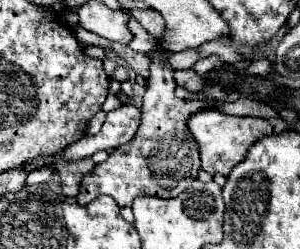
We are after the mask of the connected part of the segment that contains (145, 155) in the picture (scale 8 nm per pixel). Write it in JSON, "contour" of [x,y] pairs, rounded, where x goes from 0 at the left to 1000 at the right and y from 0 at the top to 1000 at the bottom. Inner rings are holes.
{"contour":[[[517,173],[510,205],[490,213],[503,229],[503,269],[497,269],[497,325],[490,325],[490,365],[477,382],[477,430],[470,430],[470,502],[457,518],[457,542],[443,550],[443,566],[417,574],[410,590],[390,590],[363,639],[350,655],[317,663],[317,679],[277,711],[270,727],[270,759],[257,783],[257,807],[270,823],[290,823],[297,807],[310,807],[323,783],[370,783],[397,823],[437,823],[450,791],[463,783],[510,783],[510,791],[543,791],[543,799],[570,799],[590,791],[597,775],[610,775],[630,735],[650,719],[650,671],[663,671],[663,598],[657,574],[643,558],[643,542],[623,518],[623,470],[677,430],[697,430],[703,414],[683,406],[650,406],[650,414],[623,414],[610,398],[590,398],[577,382],[583,365],[583,325],[577,325],[577,269],[563,261],[557,237],[557,205]]]}

